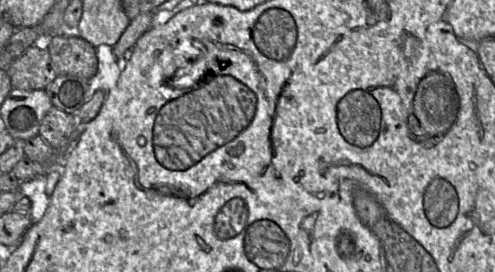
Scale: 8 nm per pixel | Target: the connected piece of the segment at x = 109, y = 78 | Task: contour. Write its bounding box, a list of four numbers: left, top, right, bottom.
[87,44,123,100]

